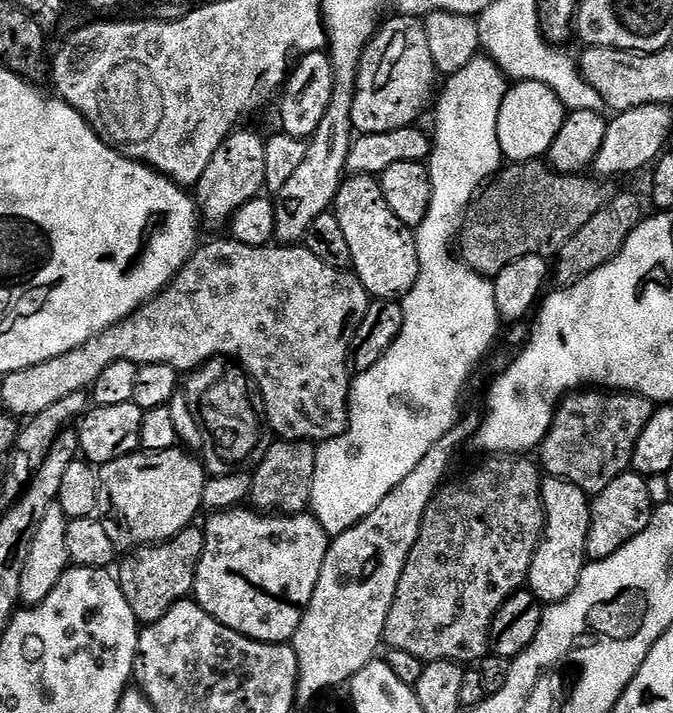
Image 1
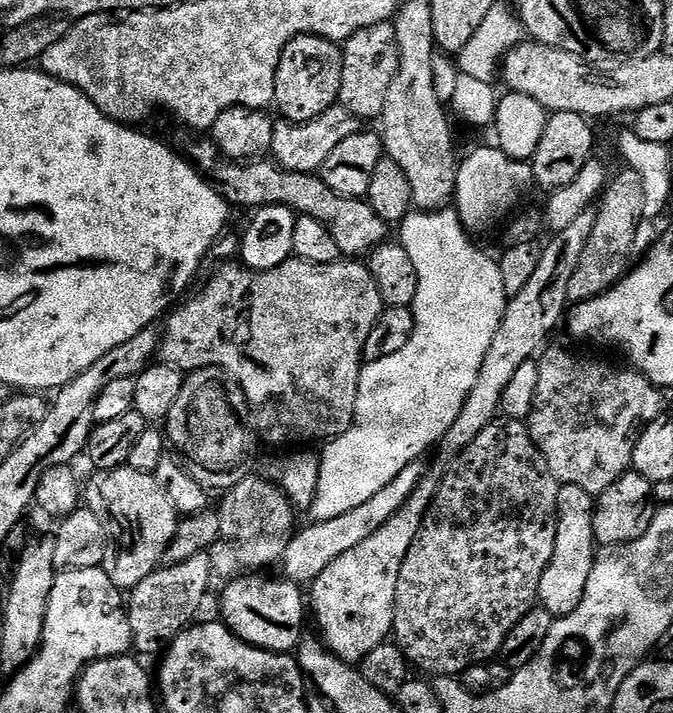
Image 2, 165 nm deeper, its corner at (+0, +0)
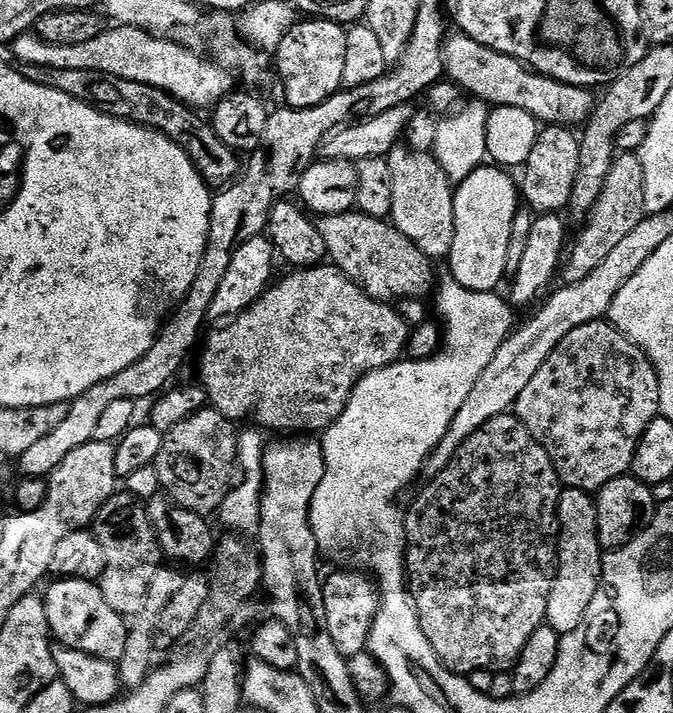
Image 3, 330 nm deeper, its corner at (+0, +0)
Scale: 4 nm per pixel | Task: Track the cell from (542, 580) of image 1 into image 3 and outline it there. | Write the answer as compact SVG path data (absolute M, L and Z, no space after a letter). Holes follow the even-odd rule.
M564 488L560 494L560 563L550 592L546 621L555 632L573 632L582 626L586 612L590 610L590 602L594 602L594 594L598 594L600 589L604 558L593 493Z

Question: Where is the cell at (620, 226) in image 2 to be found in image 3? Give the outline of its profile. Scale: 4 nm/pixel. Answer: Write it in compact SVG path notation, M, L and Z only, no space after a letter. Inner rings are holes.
M634 152L617 155L610 170L610 178L606 178L606 186L602 188L594 210L588 219L583 221L581 228L584 229L577 234L573 244L571 241L570 251L562 268L563 283L573 284L587 278L632 233L634 226L638 226L638 222L644 220L647 212L646 170L639 155Z

